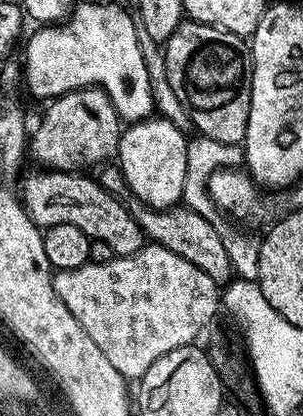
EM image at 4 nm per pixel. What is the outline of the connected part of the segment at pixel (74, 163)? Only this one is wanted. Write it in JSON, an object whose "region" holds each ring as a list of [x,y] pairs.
{"region":[[[91,87],[89,89],[74,89],[71,93],[65,93],[63,97],[55,97],[53,100],[49,102],[50,105],[46,109],[46,114],[42,117],[42,122],[38,125],[38,130],[33,130],[32,136],[29,138],[28,141],[28,153],[29,156],[34,156],[36,160],[39,161],[39,166],[45,167],[46,169],[57,169],[63,173],[73,173],[75,171],[90,171],[90,168],[93,165],[101,166],[103,163],[101,161],[106,161],[115,156],[118,151],[118,144],[120,143],[120,139],[122,138],[122,131],[124,128],[124,122],[121,117],[119,117],[118,112],[116,111],[116,107],[112,103],[112,99],[104,92],[104,90],[100,87]]]}

